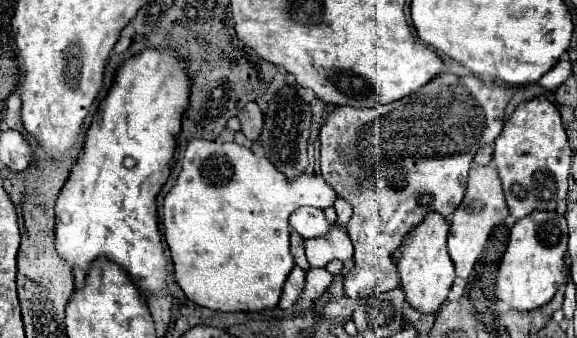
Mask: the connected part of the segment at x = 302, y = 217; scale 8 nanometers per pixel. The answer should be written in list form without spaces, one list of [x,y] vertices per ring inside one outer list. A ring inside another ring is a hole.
[[[300,207],[290,215],[290,225],[292,229],[296,229],[304,239],[314,239],[314,237],[322,237],[324,233],[328,233],[330,223],[326,221],[322,209],[316,207]]]

